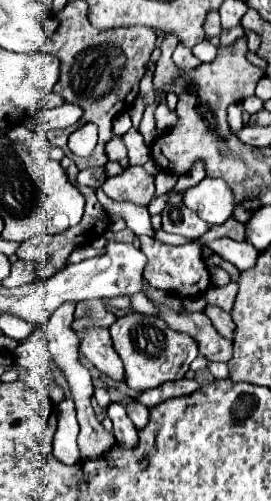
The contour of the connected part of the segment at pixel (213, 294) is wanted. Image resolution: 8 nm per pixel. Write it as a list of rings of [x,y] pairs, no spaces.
[[[231,281],[223,287],[209,288],[204,296],[208,304],[218,304],[226,312],[230,312],[233,308],[238,289],[238,283]]]

